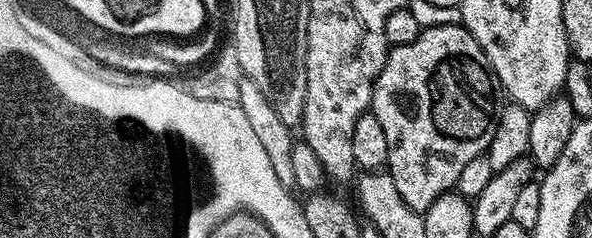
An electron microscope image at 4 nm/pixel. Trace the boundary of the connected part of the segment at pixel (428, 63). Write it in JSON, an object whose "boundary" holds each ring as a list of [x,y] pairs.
{"boundary":[[[444,25],[443,27],[422,29],[421,34],[414,42],[390,48],[373,88],[371,112],[379,119],[379,124],[383,126],[383,132],[387,135],[387,159],[389,160],[387,172],[391,175],[391,179],[395,179],[395,187],[399,190],[399,195],[403,195],[403,203],[407,203],[407,207],[411,207],[411,211],[425,214],[431,207],[431,203],[435,203],[435,199],[439,199],[456,186],[463,167],[467,167],[467,163],[471,163],[471,159],[482,156],[488,150],[491,139],[495,135],[495,127],[499,123],[502,108],[503,90],[497,83],[495,71],[483,51],[483,47],[479,47],[479,43],[475,43],[475,39],[465,30],[464,25]]]}

